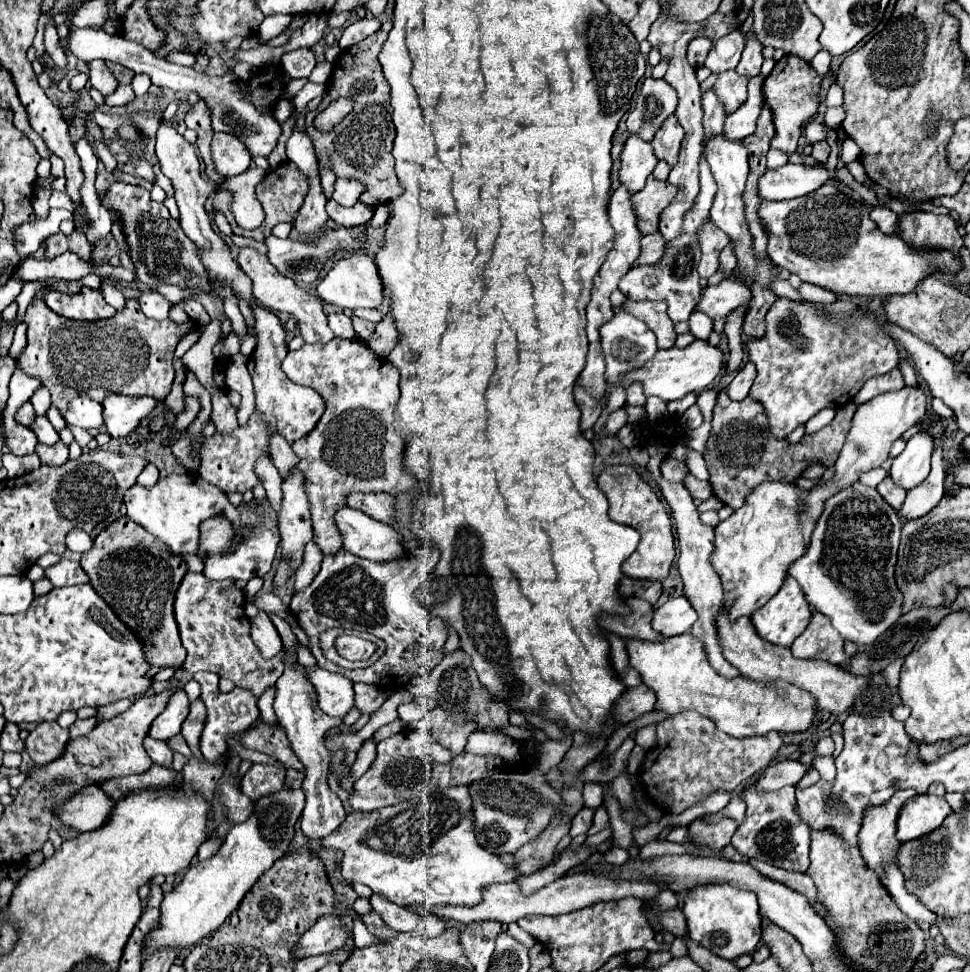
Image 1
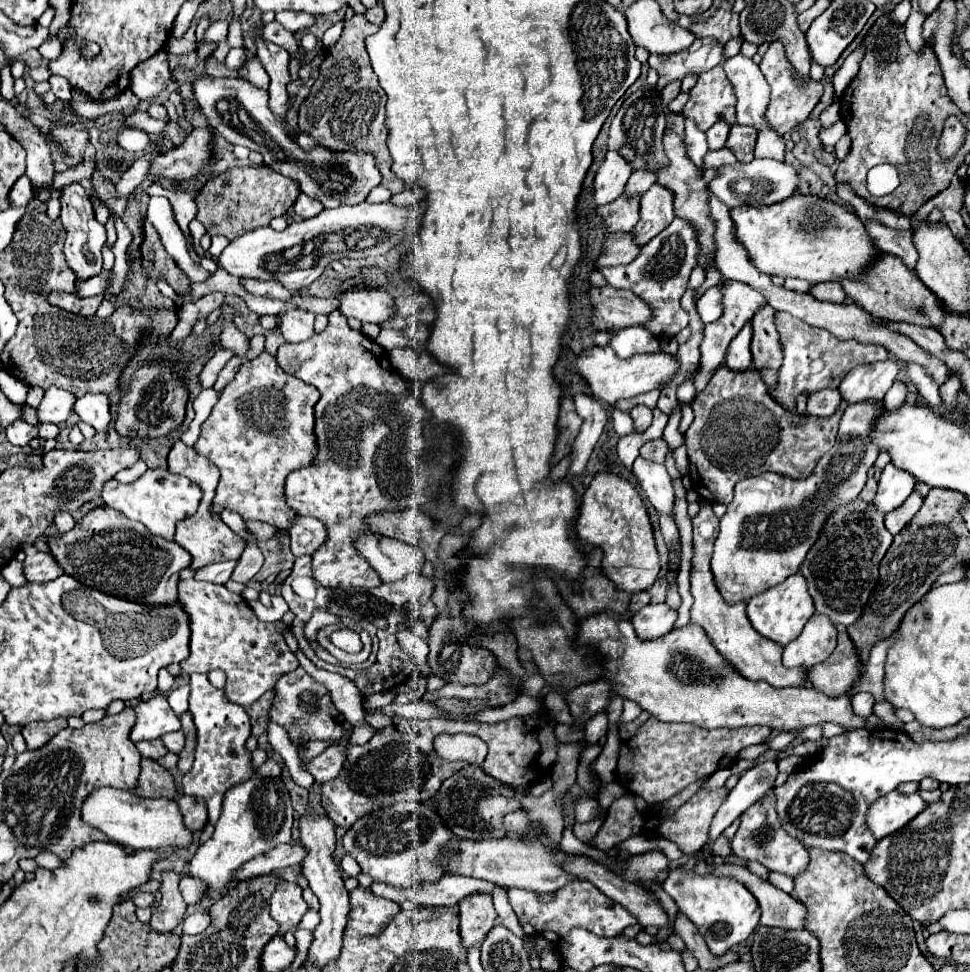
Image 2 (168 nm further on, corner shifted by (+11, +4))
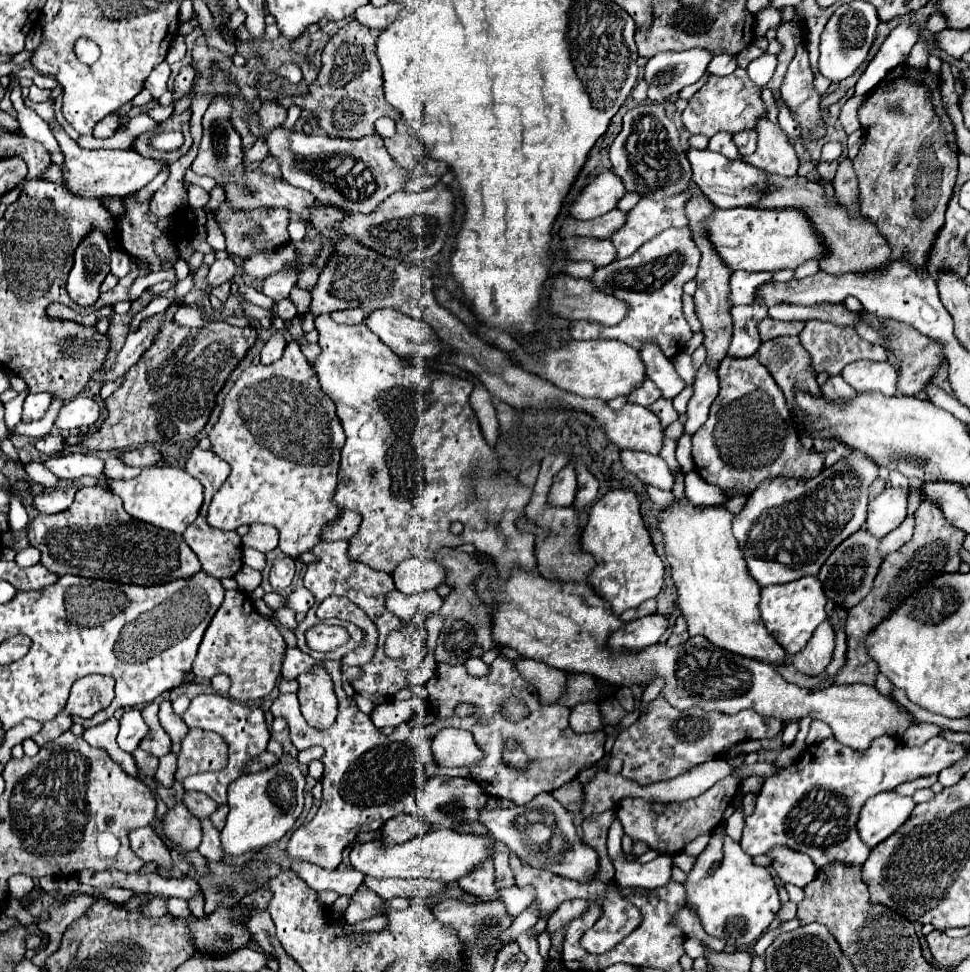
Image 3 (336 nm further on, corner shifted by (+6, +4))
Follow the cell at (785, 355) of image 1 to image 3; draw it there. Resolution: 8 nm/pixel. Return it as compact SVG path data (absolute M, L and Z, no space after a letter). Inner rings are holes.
M808 321L804 331L800 333L800 341L804 349L812 357L812 367L816 373L828 371L830 375L840 375L842 367L846 367L852 361L858 359L872 359L872 361L882 361L882 357L888 359L888 351L882 345L868 343L858 337L858 333L852 327L838 327L834 323L822 323L822 321Z

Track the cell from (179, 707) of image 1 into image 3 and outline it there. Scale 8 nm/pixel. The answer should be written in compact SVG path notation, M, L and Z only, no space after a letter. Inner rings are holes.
M126 709L126 713L120 719L120 733L118 733L120 749L132 753L142 741L142 735L146 735L146 723L140 715L140 709Z

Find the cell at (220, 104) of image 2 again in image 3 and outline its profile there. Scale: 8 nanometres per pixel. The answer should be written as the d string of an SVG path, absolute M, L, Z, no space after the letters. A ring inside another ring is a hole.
M284 131L284 137L266 137L266 145L280 159L284 181L310 191L320 203L336 205L348 213L370 213L392 193L404 189L408 173L388 155L380 135L340 139L306 133L302 133L304 137L292 137L296 131Z

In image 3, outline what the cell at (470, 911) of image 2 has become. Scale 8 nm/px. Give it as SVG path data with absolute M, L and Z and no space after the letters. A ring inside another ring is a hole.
M486 859L480 867L464 875L464 879L458 879L460 887L472 895L476 895L480 901L494 901L498 899L498 889L494 887L494 863L492 859Z

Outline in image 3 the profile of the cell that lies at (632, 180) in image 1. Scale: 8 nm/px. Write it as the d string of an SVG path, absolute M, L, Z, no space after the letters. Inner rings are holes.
M604 171L582 189L570 205L570 215L574 219L596 219L614 209L624 193L622 181L612 171Z

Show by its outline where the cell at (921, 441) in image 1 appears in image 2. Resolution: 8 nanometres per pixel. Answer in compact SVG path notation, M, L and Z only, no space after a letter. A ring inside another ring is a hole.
M887 463L881 473L879 491L877 491L873 503L883 513L889 513L909 497L913 487L915 487L913 475L909 475L907 471L899 469L899 467L893 467L893 463Z

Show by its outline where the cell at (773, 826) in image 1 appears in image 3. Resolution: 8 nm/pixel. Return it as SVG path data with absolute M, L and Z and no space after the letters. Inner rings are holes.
M776 847L768 855L774 859L772 869L784 883L806 887L814 879L814 875L818 875L818 867L808 855L802 855L798 851L786 851L784 847Z

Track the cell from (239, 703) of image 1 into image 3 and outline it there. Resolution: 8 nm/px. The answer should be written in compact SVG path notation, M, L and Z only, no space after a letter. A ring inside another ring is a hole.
M216 693L210 695L198 695L192 699L190 707L182 713L182 721L188 727L200 727L204 731L214 731L218 735L222 735L228 743L228 765L218 771L218 773L198 773L198 775L190 775L184 779L184 789L186 791L202 791L206 793L210 799L214 799L218 805L226 803L226 789L228 785L238 779L242 775L242 767L254 759L256 755L260 755L270 739L270 731L266 727L266 719L264 719L264 711L260 707L254 705L246 705Z

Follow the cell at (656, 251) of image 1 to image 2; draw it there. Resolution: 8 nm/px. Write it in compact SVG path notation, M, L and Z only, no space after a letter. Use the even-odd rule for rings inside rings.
M607 233L603 239L603 251L605 253L595 261L599 269L631 263L641 253L641 247L637 245L633 233Z

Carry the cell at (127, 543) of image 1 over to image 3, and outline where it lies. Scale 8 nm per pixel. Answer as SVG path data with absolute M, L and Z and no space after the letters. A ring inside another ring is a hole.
M106 485L82 487L74 503L66 511L56 515L34 517L28 523L28 543L42 553L40 563L58 577L80 575L80 577L106 579L106 581L118 581L128 585L154 585L154 583L168 583L170 579L186 579L196 571L200 571L198 557L194 555L194 551L190 551L182 535L132 519L122 509L120 497L114 495Z

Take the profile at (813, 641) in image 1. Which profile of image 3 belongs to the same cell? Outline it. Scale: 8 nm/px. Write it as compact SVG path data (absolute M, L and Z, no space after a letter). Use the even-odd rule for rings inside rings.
M826 621L814 633L814 639L810 639L810 645L806 645L804 651L792 657L792 663L800 673L816 677L816 675L822 675L822 671L826 671L832 659L832 651L834 651L834 629L830 627L830 621Z

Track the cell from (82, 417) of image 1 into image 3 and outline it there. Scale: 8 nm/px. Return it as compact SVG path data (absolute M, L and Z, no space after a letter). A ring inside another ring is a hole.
M30 393L24 401L24 411L22 411L22 421L30 423L30 421L38 421L44 417L46 409L52 403L52 395L50 393Z

